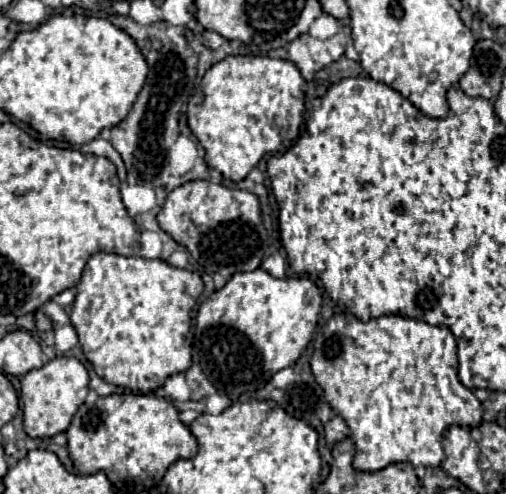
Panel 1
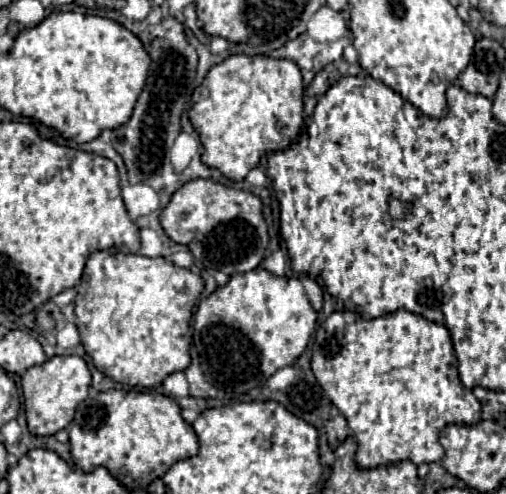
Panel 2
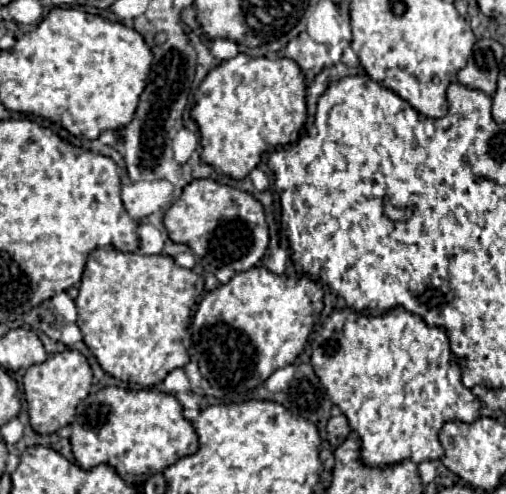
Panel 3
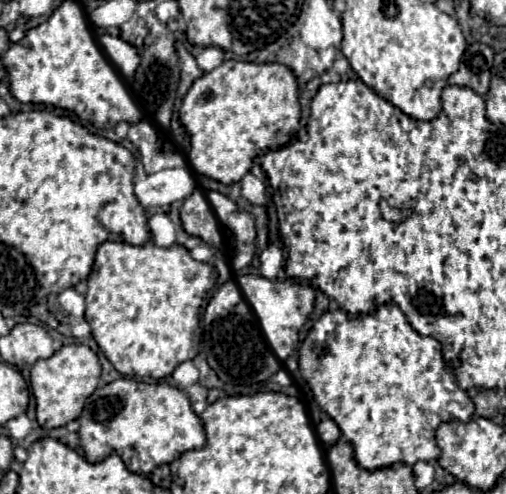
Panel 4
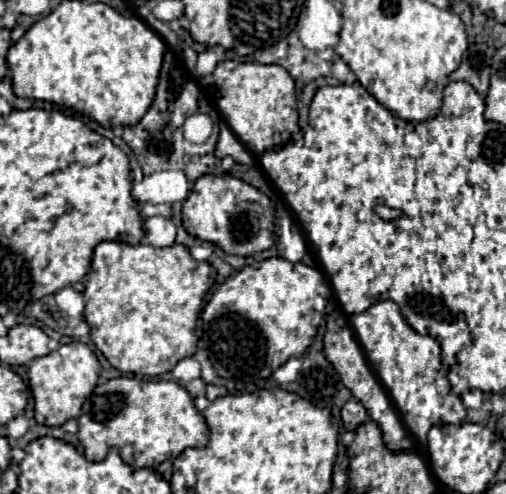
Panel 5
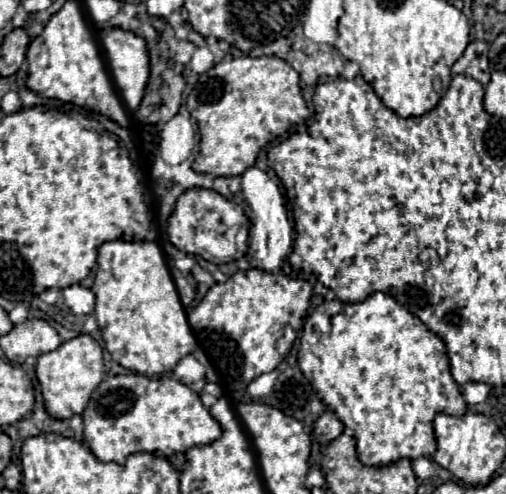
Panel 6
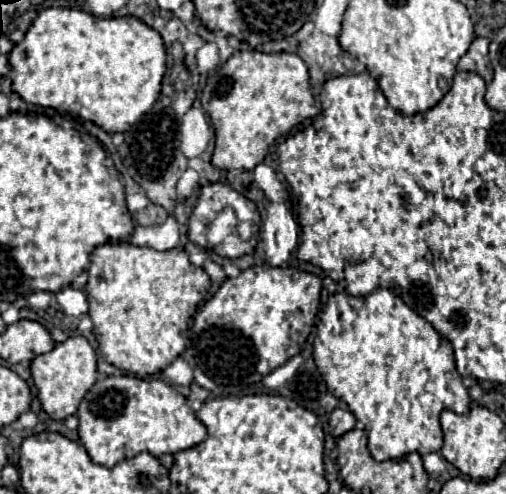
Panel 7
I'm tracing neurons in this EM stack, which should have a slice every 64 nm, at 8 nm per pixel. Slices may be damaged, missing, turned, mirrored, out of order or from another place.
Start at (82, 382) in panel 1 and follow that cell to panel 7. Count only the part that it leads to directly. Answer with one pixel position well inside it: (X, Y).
(63, 377)

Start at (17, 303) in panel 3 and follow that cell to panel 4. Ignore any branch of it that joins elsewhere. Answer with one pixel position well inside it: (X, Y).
(33, 198)

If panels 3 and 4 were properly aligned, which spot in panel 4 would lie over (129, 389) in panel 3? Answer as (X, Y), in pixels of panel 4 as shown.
(136, 385)

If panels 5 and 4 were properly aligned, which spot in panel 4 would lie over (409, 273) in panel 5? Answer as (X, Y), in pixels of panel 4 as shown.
(412, 270)

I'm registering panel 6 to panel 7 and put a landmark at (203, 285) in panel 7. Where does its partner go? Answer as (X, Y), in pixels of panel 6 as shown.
(193, 289)

